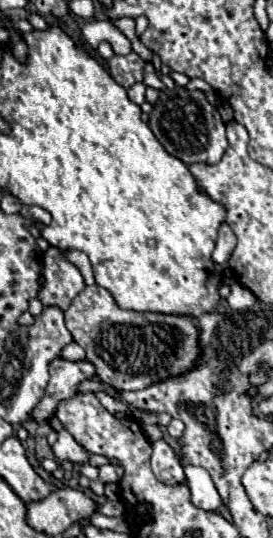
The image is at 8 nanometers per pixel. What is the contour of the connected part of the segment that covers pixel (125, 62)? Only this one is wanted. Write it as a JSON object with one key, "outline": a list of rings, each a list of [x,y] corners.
{"outline":[[[131,52],[129,56],[113,56],[107,60],[107,72],[123,88],[131,88],[135,82],[143,82],[145,62]]]}

